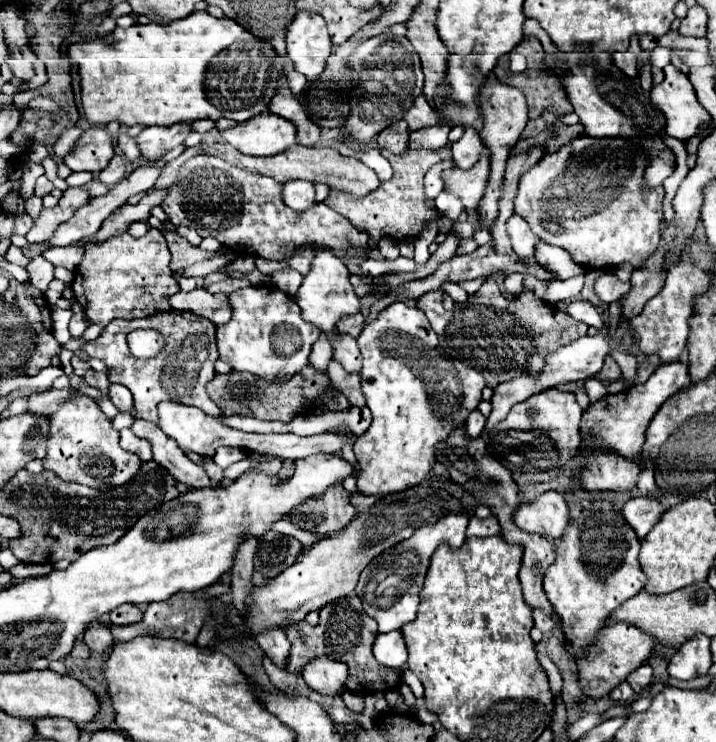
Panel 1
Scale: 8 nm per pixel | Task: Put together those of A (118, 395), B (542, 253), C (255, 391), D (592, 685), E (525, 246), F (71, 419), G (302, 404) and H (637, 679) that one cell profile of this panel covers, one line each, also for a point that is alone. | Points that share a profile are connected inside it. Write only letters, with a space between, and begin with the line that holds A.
A
B
C G
D
E
F
H

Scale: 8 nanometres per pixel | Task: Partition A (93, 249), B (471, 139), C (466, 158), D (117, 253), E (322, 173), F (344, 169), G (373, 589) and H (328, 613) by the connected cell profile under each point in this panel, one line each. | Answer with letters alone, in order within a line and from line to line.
A D
B C
E F
G
H

